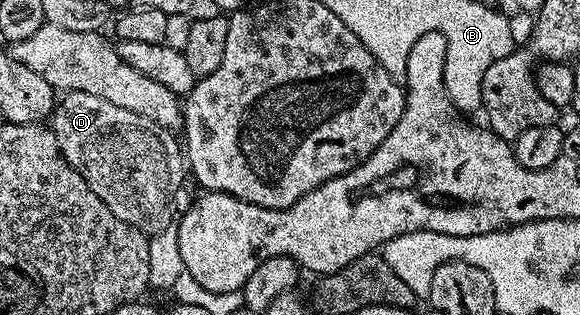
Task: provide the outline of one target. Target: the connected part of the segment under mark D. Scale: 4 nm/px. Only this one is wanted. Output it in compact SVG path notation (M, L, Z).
M68 91L59 98L56 108L52 111L50 128L58 139L58 147L66 159L66 163L70 163L70 167L74 167L84 176L90 191L94 191L94 195L98 195L98 199L102 199L102 203L106 203L106 207L110 207L110 211L114 211L114 215L118 215L118 219L138 227L143 233L149 235L160 233L168 224L170 224L169 226L173 224L172 208L176 205L176 196L180 193L180 184L184 181L184 173L186 177L186 157L182 152L181 142L177 138L176 141L172 138L175 136L159 129L150 119L146 119L142 115L134 115L134 111L126 111L126 107L114 107L114 103L109 103L107 99L98 99L98 95L86 95L86 91Z

